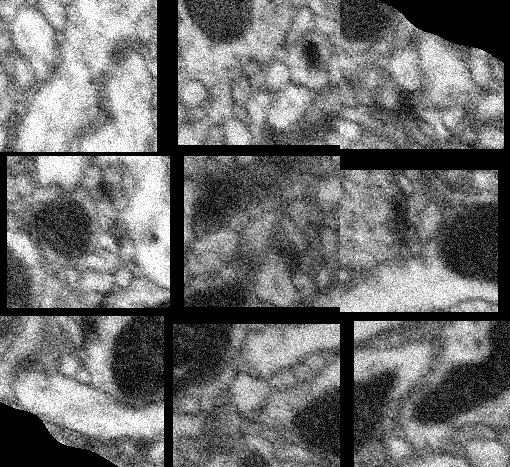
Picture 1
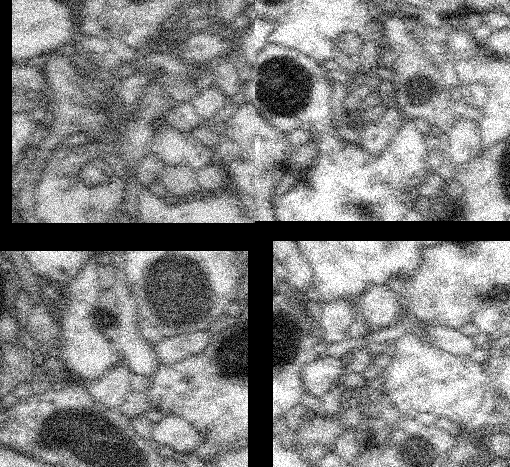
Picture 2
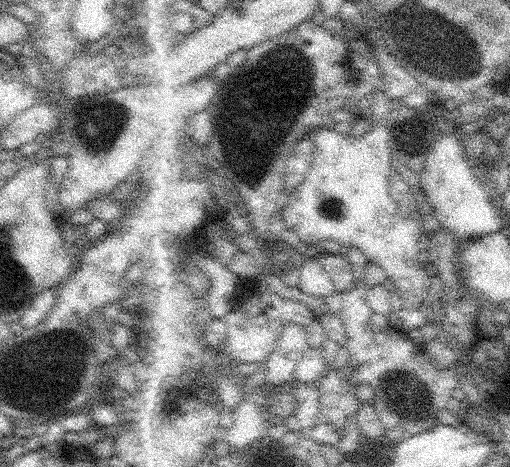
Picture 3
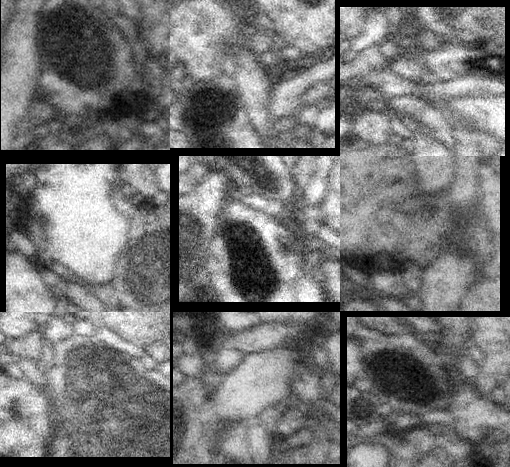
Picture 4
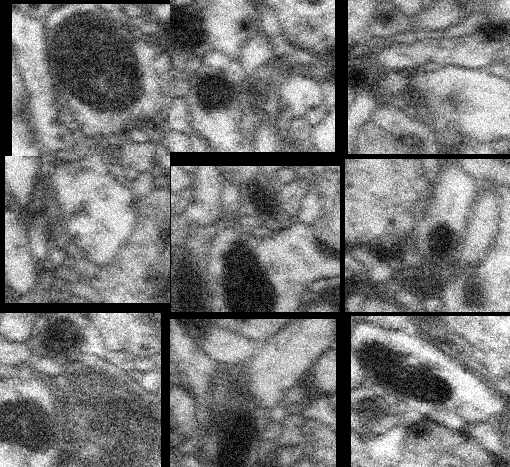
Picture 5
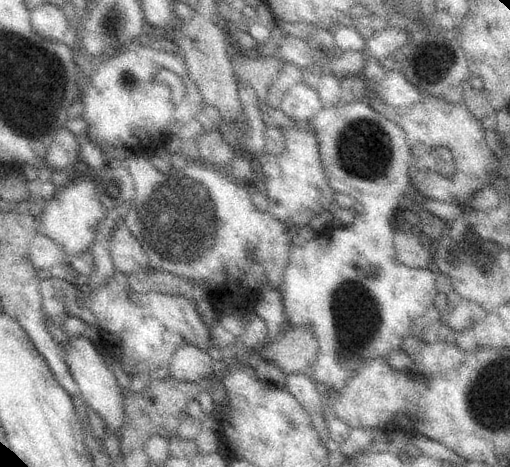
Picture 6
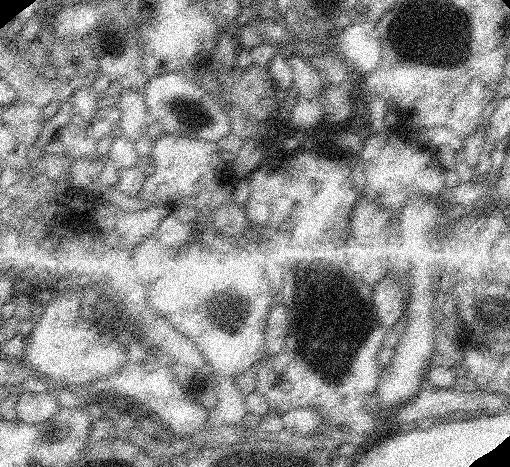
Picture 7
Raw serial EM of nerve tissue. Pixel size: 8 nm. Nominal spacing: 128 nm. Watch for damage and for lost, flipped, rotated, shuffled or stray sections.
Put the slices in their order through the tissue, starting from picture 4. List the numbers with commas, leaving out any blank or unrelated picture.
4, 5, 1, 3, 7, 2, 6

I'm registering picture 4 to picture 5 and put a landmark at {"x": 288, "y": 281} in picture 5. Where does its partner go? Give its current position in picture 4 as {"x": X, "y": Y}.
{"x": 297, "y": 261}

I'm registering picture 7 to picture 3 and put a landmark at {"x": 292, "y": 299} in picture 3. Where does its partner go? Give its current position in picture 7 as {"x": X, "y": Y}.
{"x": 173, "y": 201}

